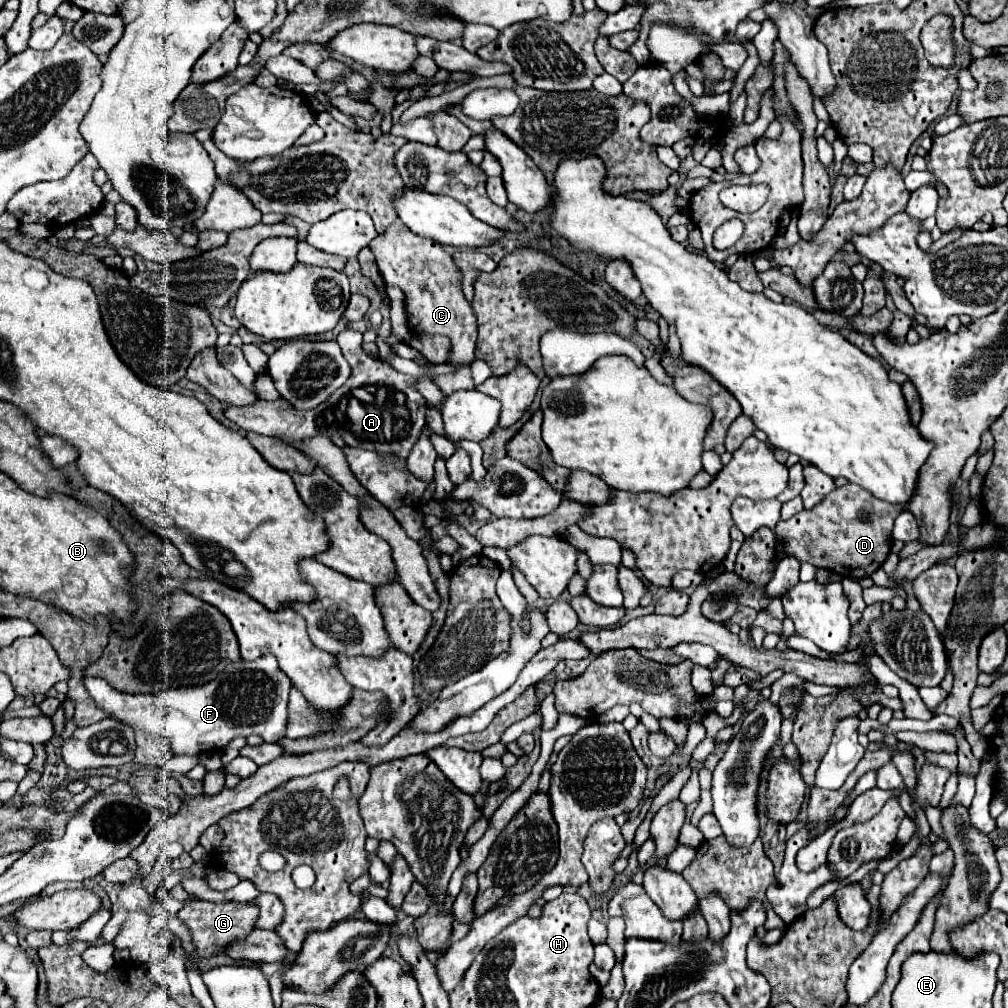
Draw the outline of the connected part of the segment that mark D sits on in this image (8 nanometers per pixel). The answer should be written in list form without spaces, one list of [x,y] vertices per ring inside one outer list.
[[[846,484],[830,492],[812,510],[802,510],[790,520],[778,522],[774,534],[786,536],[790,556],[796,556],[800,562],[824,566],[842,578],[862,580],[874,574],[890,554],[892,526],[902,510],[902,504],[878,500],[864,488],[858,488],[858,484]]]

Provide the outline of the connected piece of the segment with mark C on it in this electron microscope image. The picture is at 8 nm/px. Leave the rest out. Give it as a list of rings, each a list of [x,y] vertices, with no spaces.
[[[396,220],[384,234],[370,242],[376,256],[378,270],[386,288],[396,286],[404,294],[404,310],[412,336],[446,336],[452,344],[448,352],[448,366],[460,370],[472,364],[476,348],[476,316],[470,302],[460,292],[460,272],[454,268],[452,256],[444,252],[442,244],[412,234],[400,220]]]

